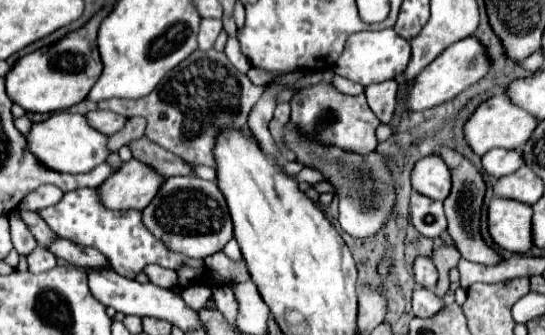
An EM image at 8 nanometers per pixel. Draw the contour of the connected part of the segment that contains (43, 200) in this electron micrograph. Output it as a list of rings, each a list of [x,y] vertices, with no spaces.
[[[44,184],[44,186],[36,188],[34,192],[30,192],[30,194],[22,200],[22,204],[20,204],[18,208],[22,208],[22,210],[34,210],[34,212],[36,212],[38,208],[54,206],[62,196],[64,196],[64,192],[62,192],[60,188],[56,188],[56,186],[52,186],[52,184]]]

